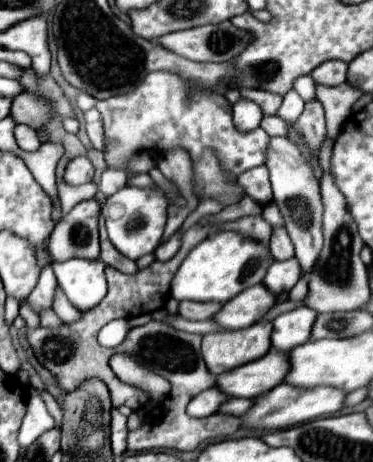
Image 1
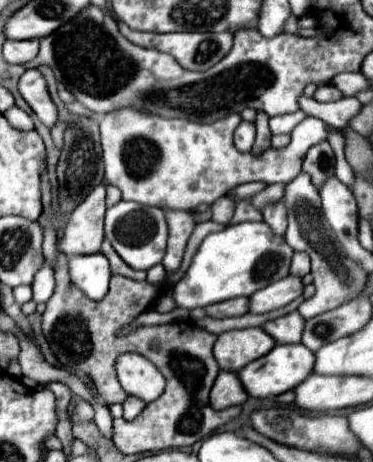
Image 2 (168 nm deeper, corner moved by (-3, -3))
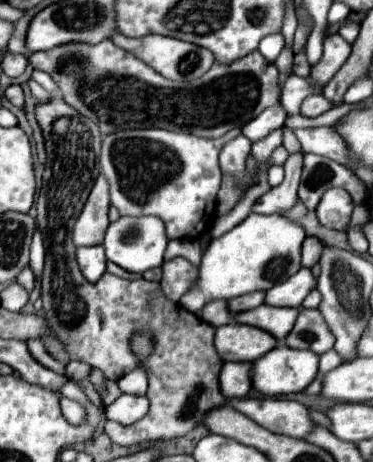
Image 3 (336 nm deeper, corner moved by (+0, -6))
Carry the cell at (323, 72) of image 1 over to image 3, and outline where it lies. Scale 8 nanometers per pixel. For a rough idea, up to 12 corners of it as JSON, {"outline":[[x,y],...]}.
{"outline":[[311,94],[301,104],[301,114],[321,116],[333,102]]}

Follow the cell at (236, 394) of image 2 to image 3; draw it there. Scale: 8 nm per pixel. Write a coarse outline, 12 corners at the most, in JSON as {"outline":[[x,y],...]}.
{"outline":[[227,362],[219,374],[225,398],[251,390],[249,362]]}

